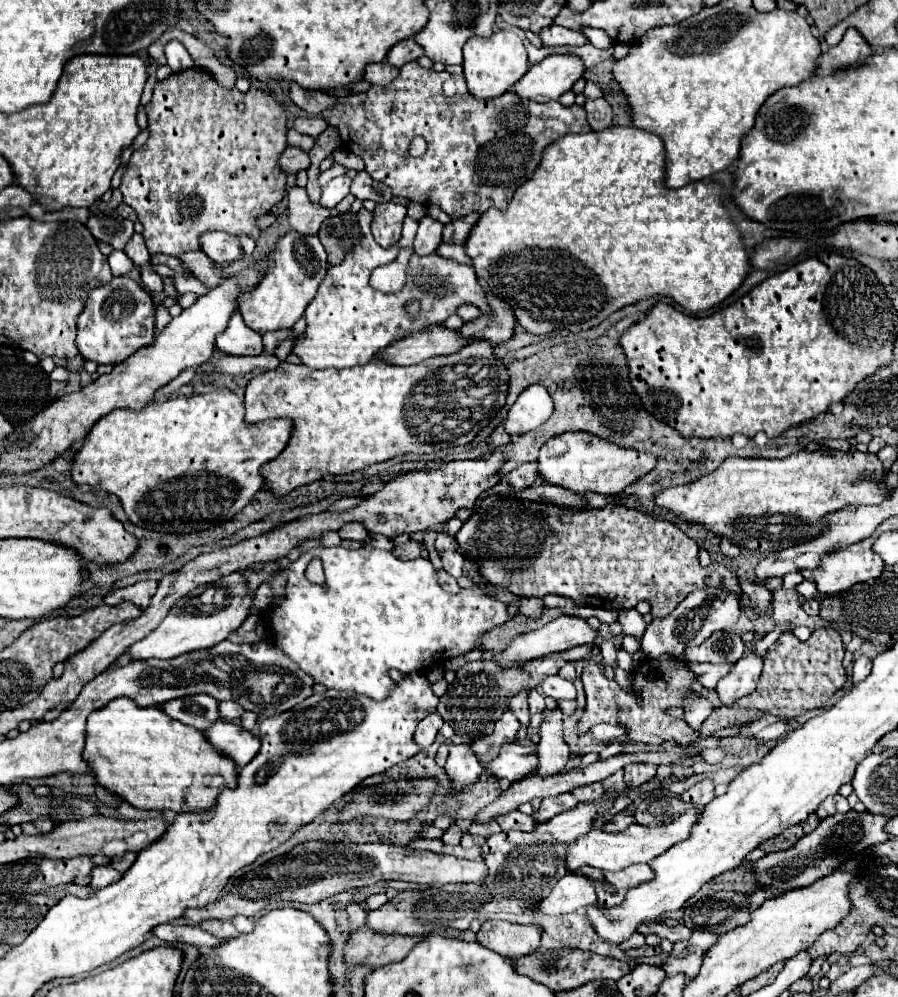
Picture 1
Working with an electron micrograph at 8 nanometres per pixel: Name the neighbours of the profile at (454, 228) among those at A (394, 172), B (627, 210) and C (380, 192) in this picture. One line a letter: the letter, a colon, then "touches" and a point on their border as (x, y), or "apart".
A: touches (465, 215)
B: touches (471, 228)
C: apart

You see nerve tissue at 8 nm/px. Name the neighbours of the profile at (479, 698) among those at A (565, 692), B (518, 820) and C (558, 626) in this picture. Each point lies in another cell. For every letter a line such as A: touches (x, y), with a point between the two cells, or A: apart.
A: touches (546, 677)
B: apart
C: touches (540, 657)

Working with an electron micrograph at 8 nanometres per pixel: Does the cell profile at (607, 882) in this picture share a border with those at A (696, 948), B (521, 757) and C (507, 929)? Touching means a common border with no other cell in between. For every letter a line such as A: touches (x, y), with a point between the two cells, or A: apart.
A: apart
B: apart
C: apart

